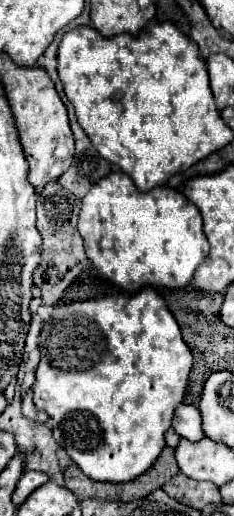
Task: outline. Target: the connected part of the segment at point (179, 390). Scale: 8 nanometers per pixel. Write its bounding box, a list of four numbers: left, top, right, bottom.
[32,264,192,482]

